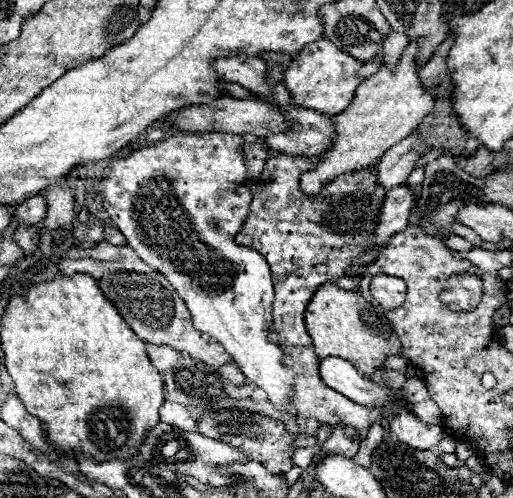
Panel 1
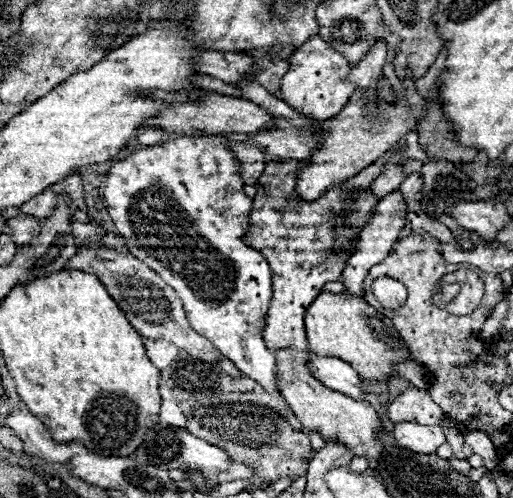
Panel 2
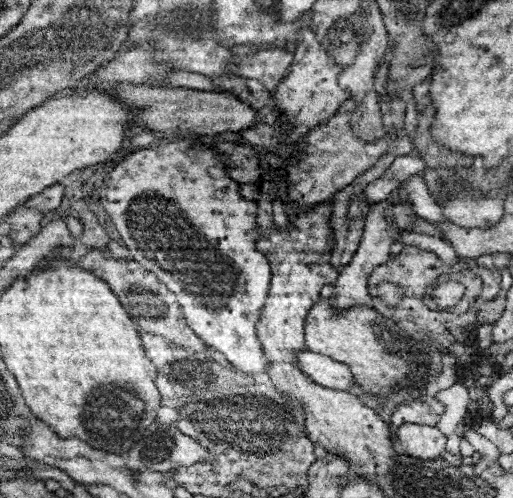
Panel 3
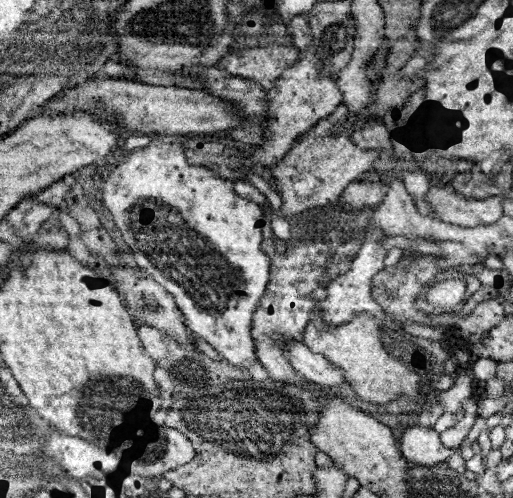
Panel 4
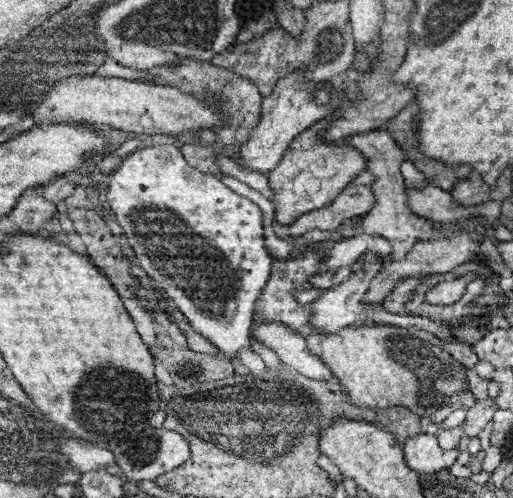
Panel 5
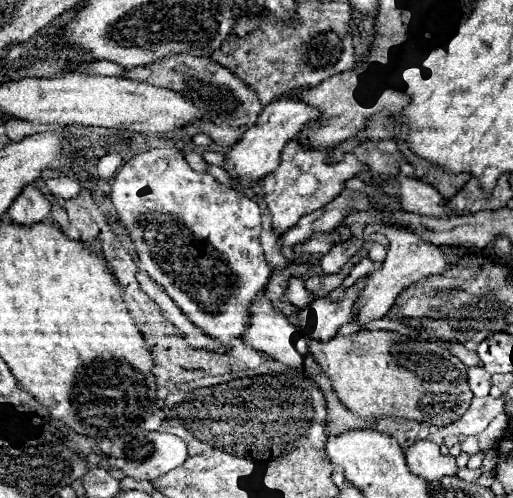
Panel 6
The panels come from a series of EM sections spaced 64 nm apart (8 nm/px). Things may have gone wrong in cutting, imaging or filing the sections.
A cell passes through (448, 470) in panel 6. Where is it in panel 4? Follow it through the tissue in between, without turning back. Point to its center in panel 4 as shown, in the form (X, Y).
(422, 447)

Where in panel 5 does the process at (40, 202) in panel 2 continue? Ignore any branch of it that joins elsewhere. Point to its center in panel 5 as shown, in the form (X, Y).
(60, 189)

